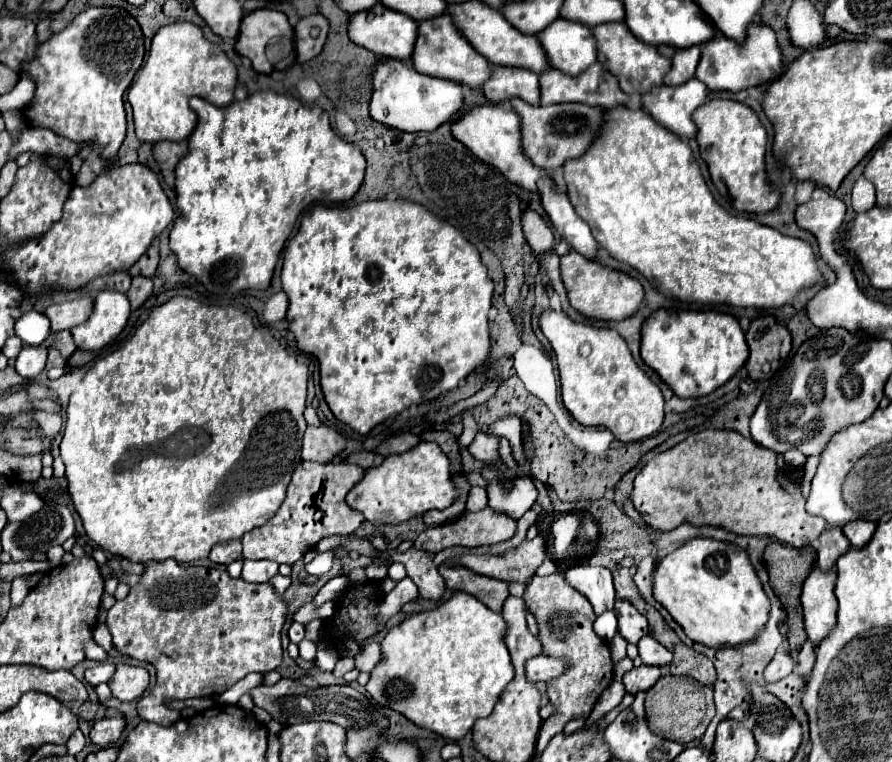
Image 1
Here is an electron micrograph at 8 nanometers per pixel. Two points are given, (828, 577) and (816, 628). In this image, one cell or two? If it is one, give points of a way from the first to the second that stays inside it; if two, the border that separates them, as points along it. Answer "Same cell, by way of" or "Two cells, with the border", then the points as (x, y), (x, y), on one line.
Same cell, by way of (825, 603)

